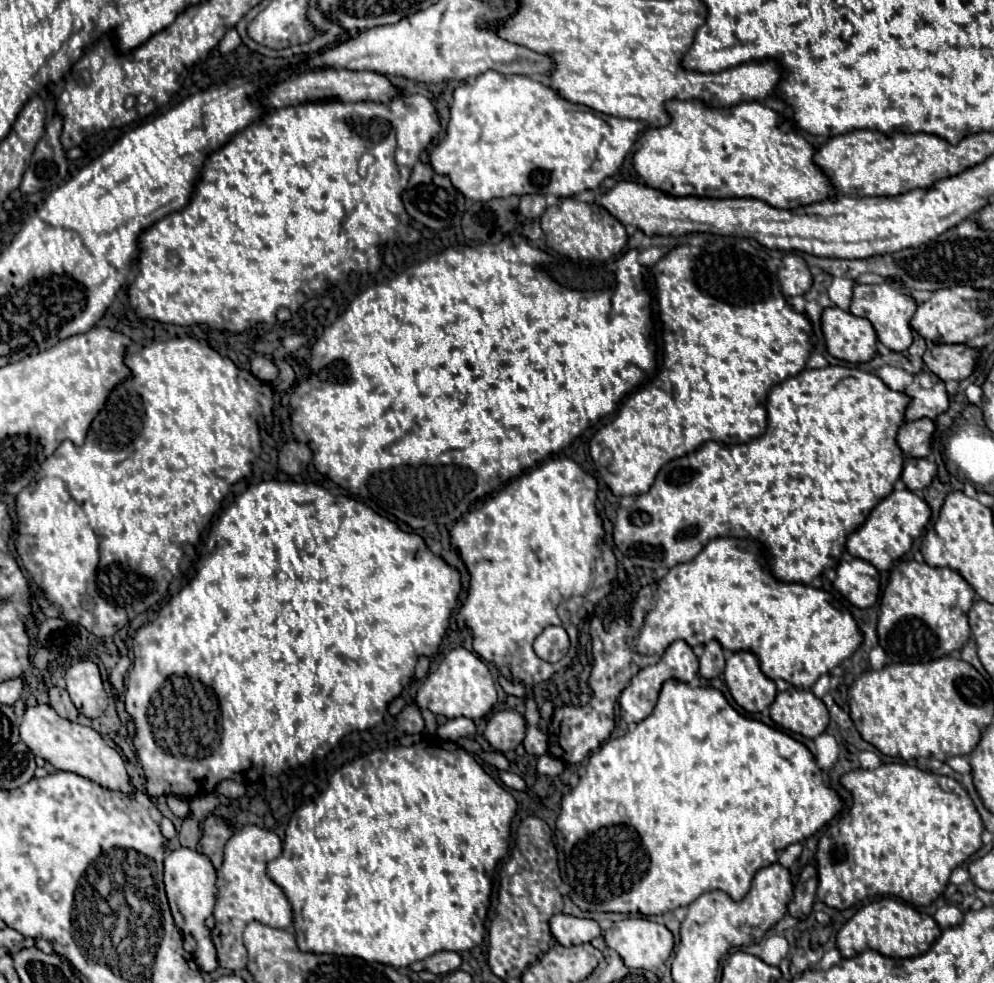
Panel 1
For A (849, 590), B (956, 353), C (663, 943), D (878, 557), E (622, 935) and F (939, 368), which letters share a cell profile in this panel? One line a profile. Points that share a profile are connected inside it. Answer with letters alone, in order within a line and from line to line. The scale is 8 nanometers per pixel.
A
B F
C E
D

